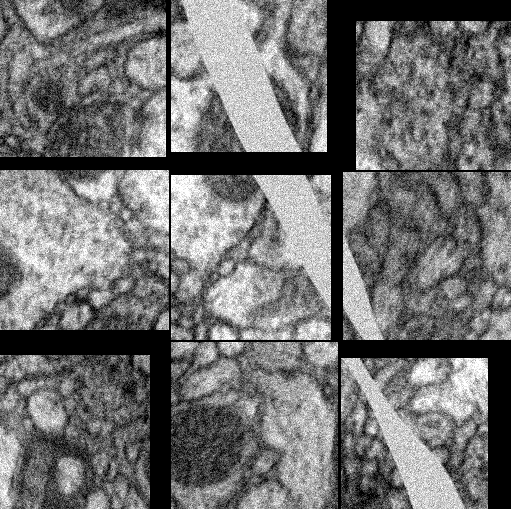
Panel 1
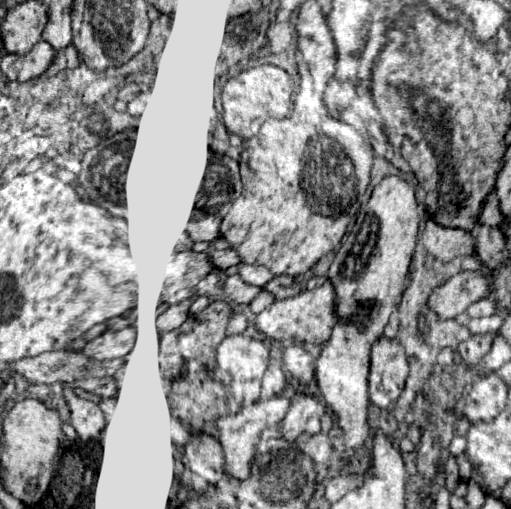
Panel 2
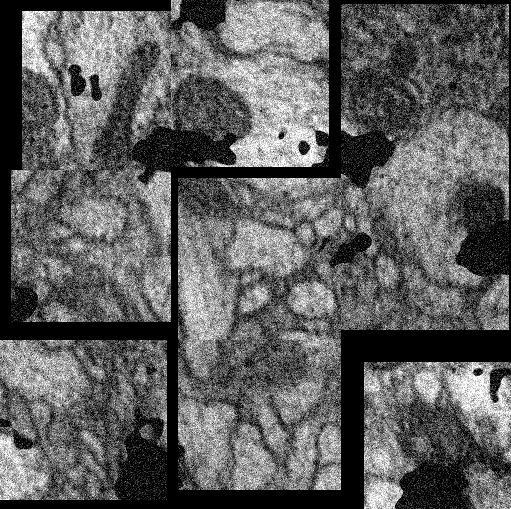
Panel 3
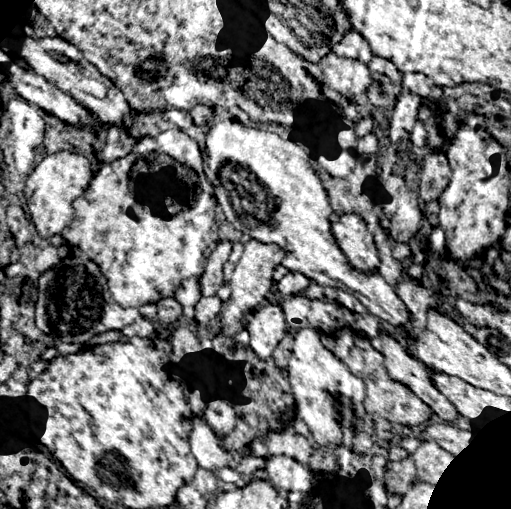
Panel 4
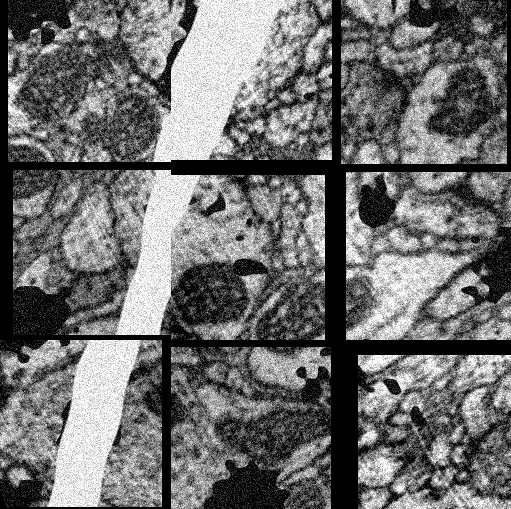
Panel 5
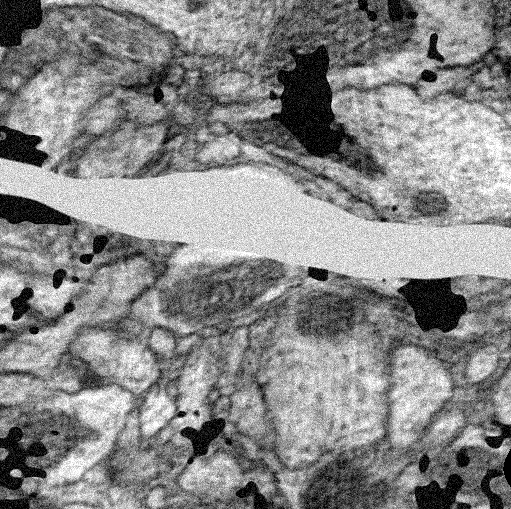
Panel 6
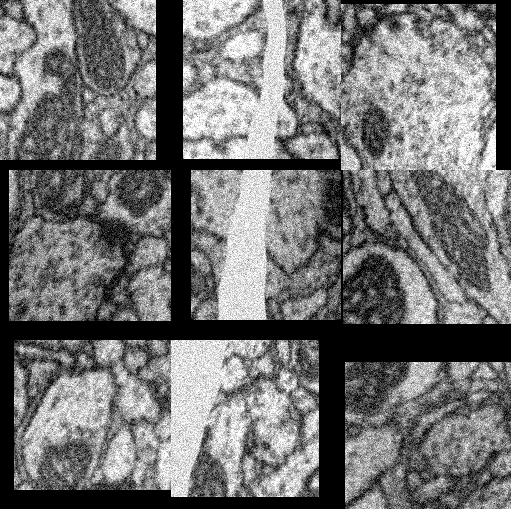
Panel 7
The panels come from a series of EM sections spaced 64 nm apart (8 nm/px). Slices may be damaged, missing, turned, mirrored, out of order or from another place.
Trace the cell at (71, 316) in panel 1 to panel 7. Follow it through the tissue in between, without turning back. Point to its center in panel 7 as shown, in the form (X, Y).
(134, 357)

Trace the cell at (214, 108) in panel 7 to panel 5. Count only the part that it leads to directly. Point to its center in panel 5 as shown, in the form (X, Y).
(89, 240)

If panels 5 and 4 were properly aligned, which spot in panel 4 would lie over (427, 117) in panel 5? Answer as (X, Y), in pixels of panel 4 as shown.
(316, 396)

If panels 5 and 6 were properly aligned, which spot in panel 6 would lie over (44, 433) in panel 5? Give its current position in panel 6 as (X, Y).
(501, 170)

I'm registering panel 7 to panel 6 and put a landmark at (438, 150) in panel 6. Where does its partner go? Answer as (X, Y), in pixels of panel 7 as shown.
(431, 120)

